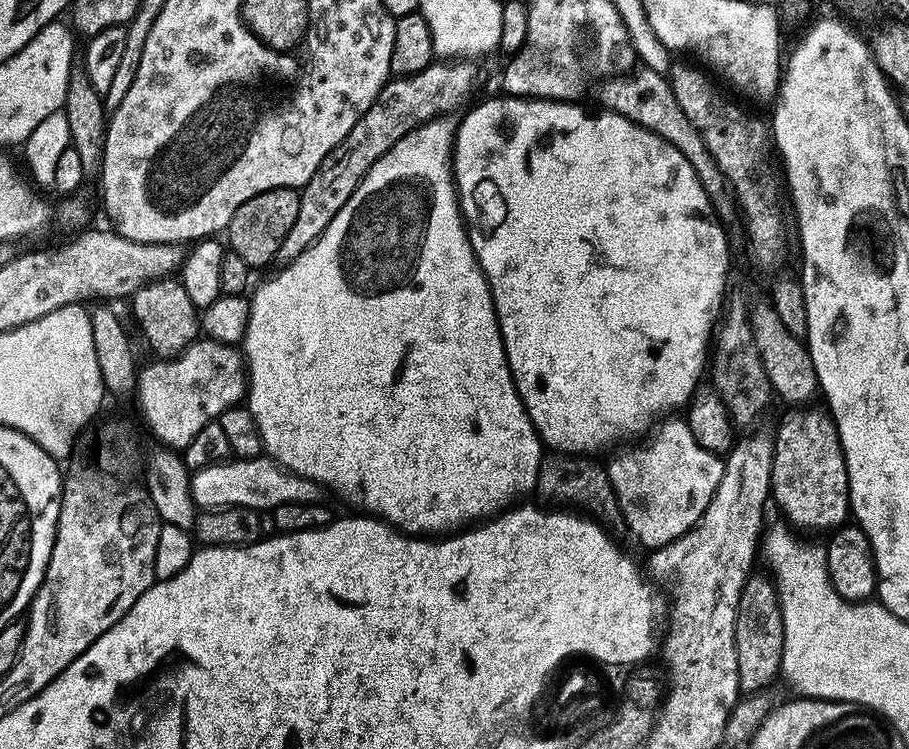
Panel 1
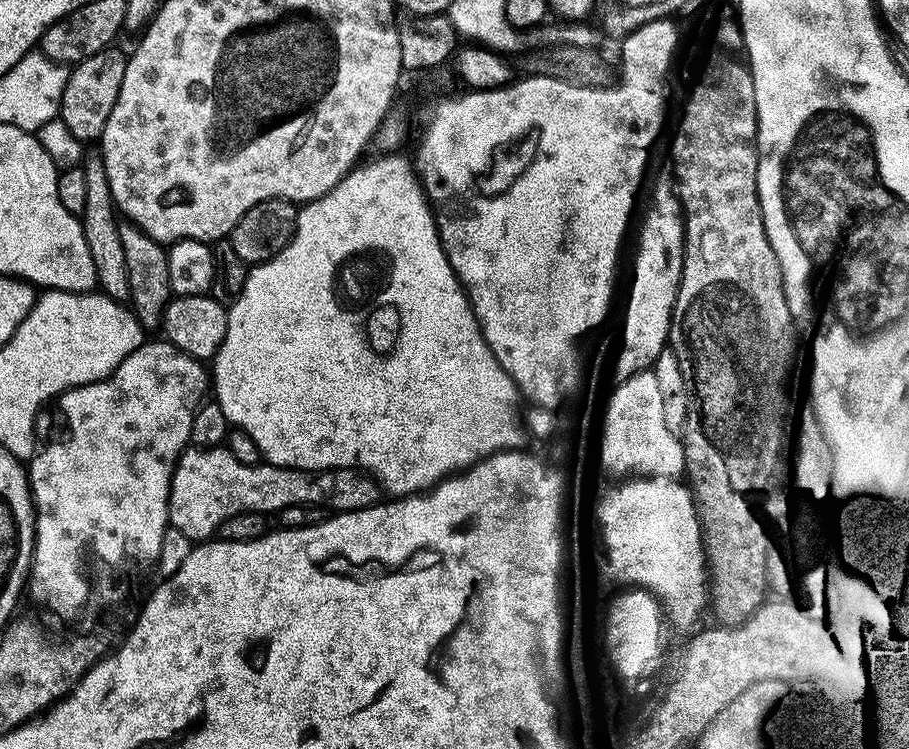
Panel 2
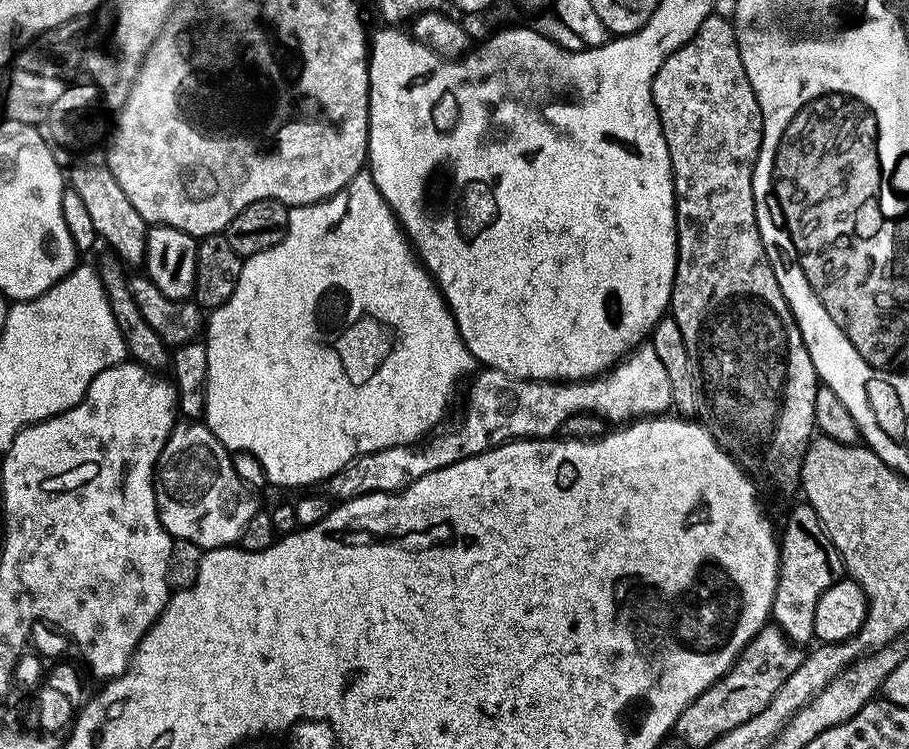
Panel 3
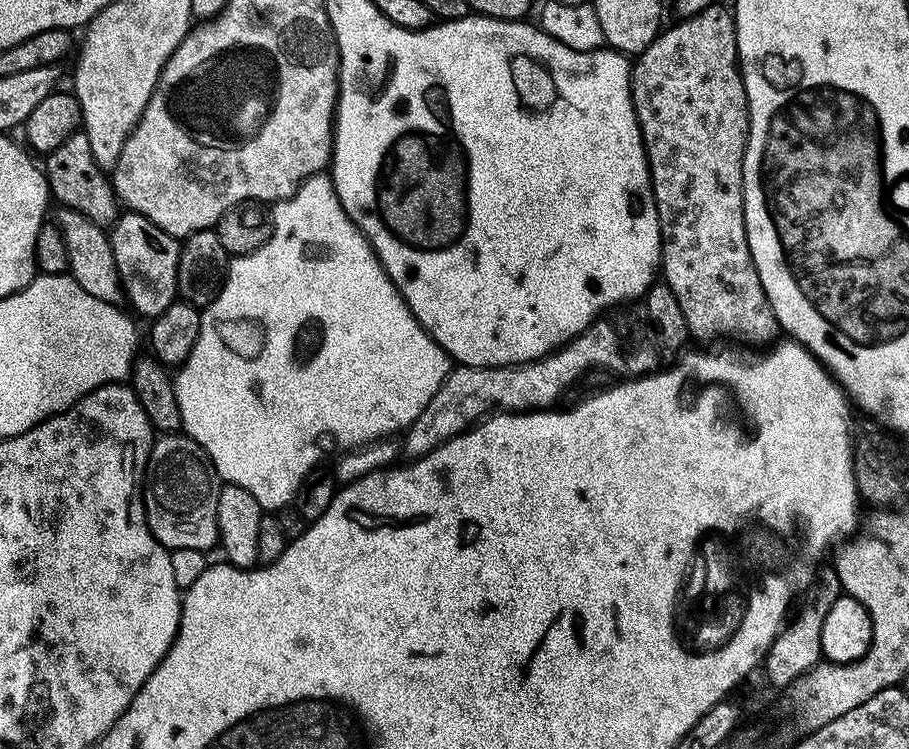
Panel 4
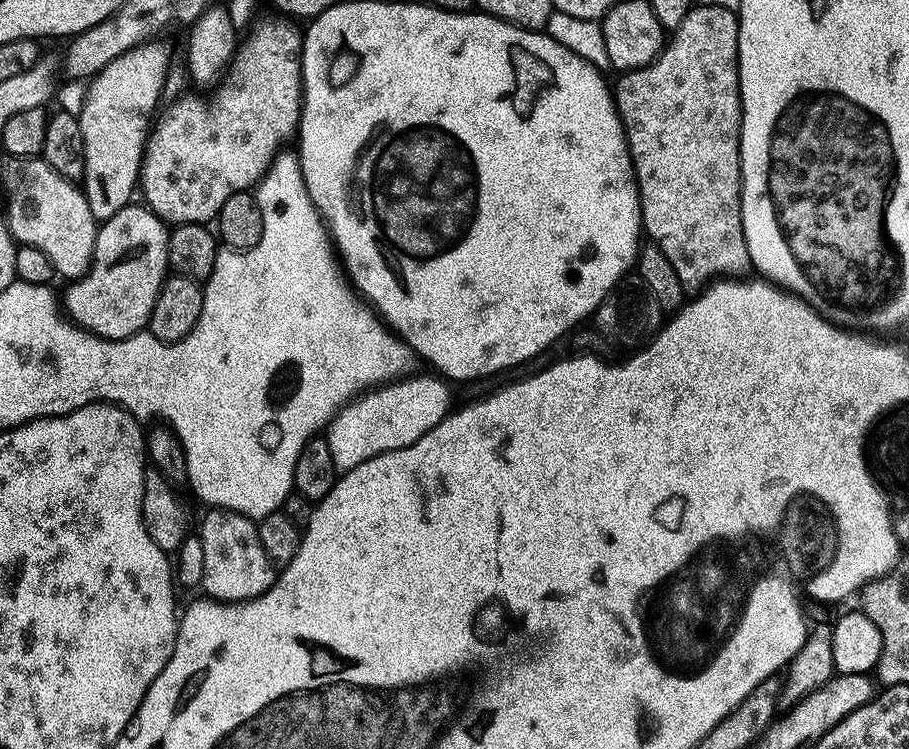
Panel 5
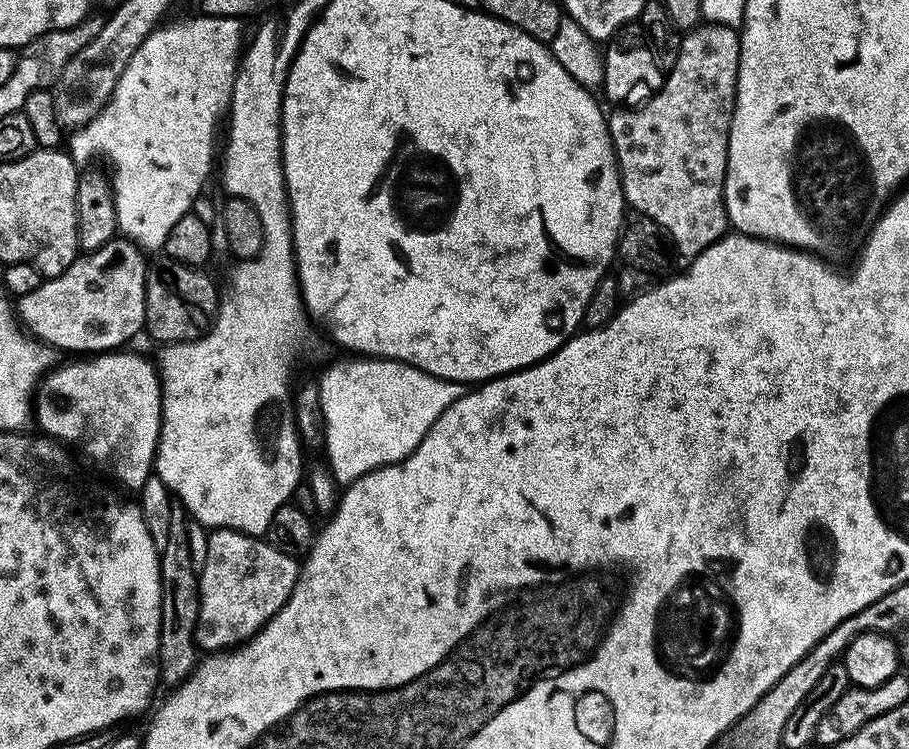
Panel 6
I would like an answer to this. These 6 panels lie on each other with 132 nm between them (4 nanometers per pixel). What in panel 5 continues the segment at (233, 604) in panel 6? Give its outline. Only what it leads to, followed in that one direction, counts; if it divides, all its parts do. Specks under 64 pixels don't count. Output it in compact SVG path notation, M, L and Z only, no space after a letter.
M209 507L200 520L198 535L202 542L203 595L210 600L223 600L225 604L237 604L240 600L253 600L272 588L277 569L262 550L257 521L225 508Z

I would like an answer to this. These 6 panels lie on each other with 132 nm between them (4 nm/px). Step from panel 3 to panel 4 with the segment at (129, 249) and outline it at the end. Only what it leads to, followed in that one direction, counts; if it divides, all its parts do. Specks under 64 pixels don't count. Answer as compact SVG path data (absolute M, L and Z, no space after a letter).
M78 130L62 146L47 153L42 160L42 171L48 180L48 191L57 205L72 208L81 212L87 220L98 227L108 230L120 219L122 205L112 187L109 173L94 162L94 154L90 151L90 138L86 138L83 130Z

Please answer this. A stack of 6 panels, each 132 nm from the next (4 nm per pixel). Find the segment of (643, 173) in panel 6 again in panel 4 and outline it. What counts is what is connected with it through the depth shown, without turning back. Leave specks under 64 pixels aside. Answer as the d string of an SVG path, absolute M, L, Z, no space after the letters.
M720 2L706 6L693 16L686 16L675 21L673 28L665 27L655 42L635 57L632 64L632 101L636 117L640 123L640 133L644 139L644 149L648 155L648 172L652 175L652 193L656 199L656 209L660 219L660 246L662 249L662 280L674 290L678 302L682 306L682 314L686 314L686 326L693 337L700 340L716 340L719 336L733 336L736 340L745 340L748 346L768 346L777 339L778 325L776 315L766 298L766 290L762 286L762 278L758 278L758 270L754 266L754 258L750 254L746 222L744 221L744 155L748 145L748 99L744 75L740 73L740 55L736 45L736 17L731 7L723 8Z

